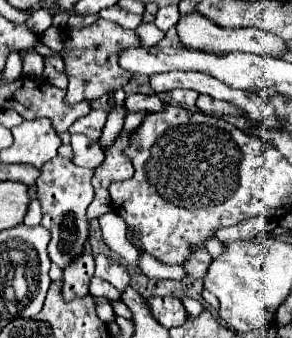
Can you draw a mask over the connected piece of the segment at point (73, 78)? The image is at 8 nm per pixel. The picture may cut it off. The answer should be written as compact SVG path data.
M98 19L94 25L86 27L86 29L62 29L62 33L66 35L66 47L72 49L72 53L64 59L66 63L66 73L70 79L68 85L68 103L78 103L82 99L94 101L98 97L102 97L104 93L116 91L118 87L124 87L128 83L128 79L132 77L128 71L122 71L122 67L118 67L118 51L122 47L130 47L130 45L140 45L138 37L134 35L132 29L124 29L114 21L106 21L106 19Z

